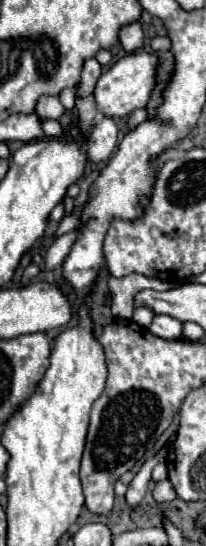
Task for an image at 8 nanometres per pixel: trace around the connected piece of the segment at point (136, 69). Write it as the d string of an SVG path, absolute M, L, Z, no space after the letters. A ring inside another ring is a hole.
M130 53L124 59L120 59L96 81L96 89L94 89L96 109L106 117L116 119L116 117L128 117L132 111L146 107L156 81L156 65L158 59L148 53Z

